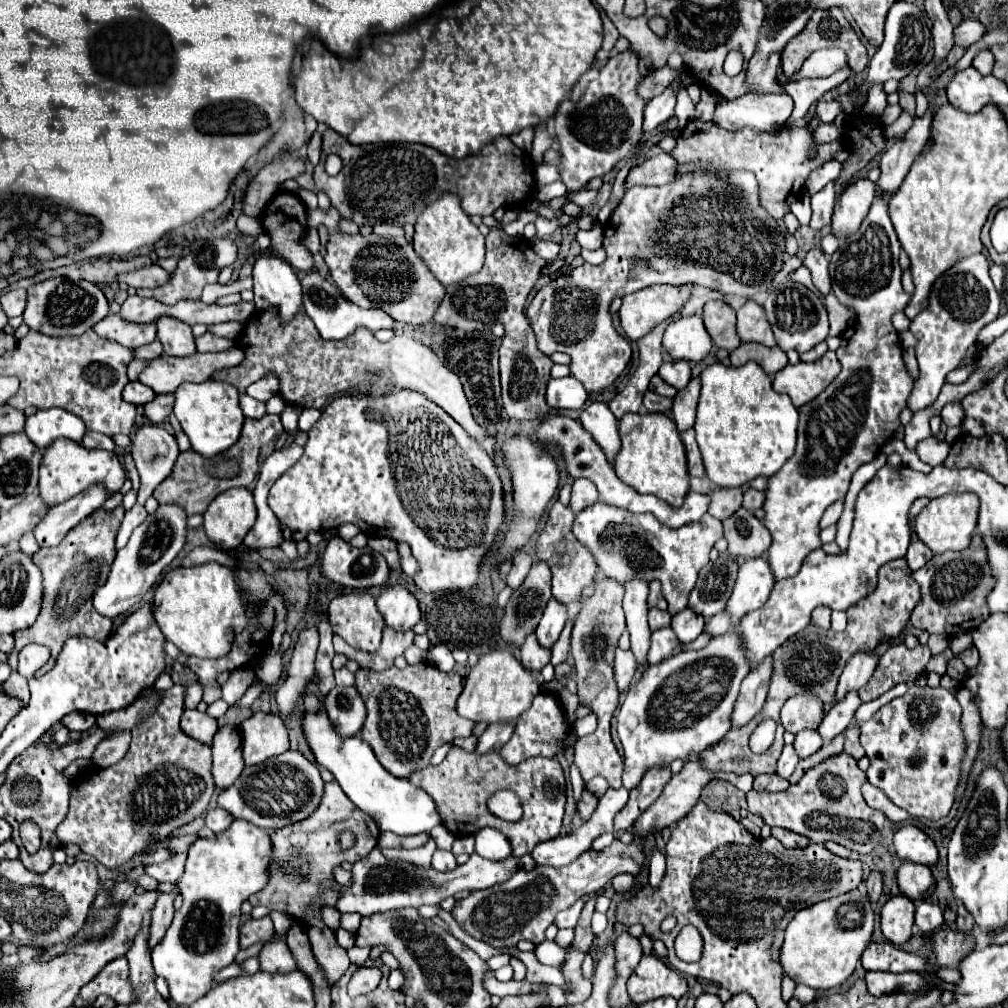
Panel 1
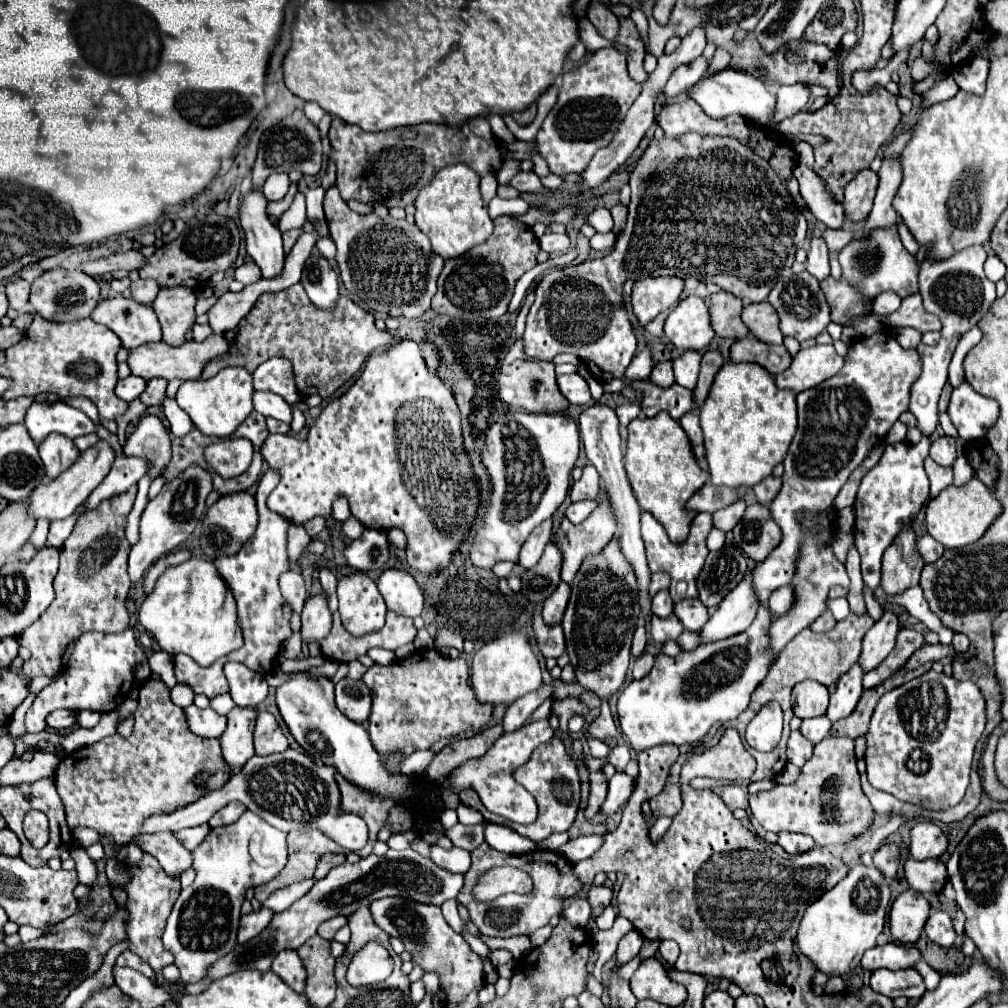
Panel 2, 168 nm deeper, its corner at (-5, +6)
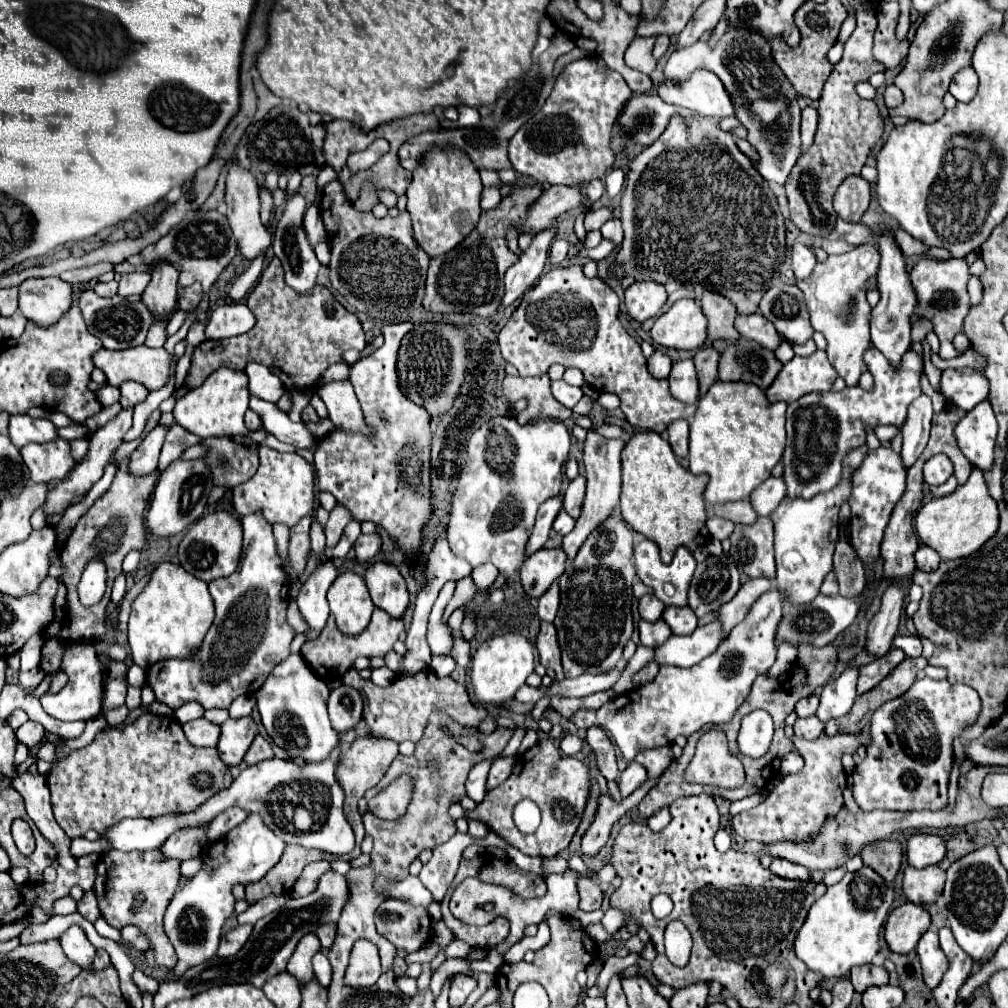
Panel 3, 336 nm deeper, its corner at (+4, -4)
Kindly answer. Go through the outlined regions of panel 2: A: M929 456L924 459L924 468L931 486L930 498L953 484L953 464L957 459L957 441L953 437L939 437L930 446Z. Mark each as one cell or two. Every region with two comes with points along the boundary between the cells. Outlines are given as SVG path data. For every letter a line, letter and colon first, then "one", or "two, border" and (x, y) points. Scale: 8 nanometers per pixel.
A: two, border (929, 456), (942, 466), (952, 466)

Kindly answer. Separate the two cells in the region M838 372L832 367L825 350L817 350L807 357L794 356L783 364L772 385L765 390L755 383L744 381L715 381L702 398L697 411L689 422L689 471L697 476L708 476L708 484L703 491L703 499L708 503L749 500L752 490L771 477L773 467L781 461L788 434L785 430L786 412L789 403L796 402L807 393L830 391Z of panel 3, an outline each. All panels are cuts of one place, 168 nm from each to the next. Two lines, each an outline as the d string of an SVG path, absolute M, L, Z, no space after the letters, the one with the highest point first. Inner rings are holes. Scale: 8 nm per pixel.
M817 350L807 357L794 356L783 364L765 394L770 402L794 403L807 393L832 390L837 377L838 372L829 363L826 351Z
M715 381L702 398L697 411L689 422L689 471L697 476L708 476L703 499L708 503L749 500L752 490L771 477L773 467L781 461L788 434L785 430L788 404L785 401L770 402L765 390L755 383L744 381Z

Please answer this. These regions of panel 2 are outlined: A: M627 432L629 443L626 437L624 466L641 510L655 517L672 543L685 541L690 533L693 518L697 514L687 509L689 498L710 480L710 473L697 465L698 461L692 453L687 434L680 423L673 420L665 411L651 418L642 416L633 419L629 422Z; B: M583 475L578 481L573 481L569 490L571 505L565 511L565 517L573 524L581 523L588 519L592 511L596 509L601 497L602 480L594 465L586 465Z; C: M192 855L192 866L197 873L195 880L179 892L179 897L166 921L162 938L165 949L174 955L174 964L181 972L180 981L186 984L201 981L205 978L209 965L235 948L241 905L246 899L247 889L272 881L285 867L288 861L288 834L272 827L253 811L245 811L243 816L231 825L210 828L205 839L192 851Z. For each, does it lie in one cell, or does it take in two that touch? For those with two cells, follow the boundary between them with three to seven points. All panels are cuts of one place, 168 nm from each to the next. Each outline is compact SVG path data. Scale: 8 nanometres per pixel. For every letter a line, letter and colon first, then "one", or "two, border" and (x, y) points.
A: one
B: two, border (598, 499), (584, 500), (571, 502)
C: one

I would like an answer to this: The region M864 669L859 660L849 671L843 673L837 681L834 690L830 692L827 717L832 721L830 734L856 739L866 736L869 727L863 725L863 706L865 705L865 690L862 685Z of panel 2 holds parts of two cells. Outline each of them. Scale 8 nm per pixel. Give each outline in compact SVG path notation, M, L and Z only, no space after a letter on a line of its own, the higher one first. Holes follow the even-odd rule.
M856 660L849 671L840 676L834 690L830 692L829 706L826 711L832 723L853 713L860 697L865 693L862 685L863 677L864 669L859 660Z
M865 693L860 697L855 710L848 717L844 717L835 723L832 723L830 734L834 736L845 736L856 739L856 737L866 736L869 727L863 725L863 706L865 705Z

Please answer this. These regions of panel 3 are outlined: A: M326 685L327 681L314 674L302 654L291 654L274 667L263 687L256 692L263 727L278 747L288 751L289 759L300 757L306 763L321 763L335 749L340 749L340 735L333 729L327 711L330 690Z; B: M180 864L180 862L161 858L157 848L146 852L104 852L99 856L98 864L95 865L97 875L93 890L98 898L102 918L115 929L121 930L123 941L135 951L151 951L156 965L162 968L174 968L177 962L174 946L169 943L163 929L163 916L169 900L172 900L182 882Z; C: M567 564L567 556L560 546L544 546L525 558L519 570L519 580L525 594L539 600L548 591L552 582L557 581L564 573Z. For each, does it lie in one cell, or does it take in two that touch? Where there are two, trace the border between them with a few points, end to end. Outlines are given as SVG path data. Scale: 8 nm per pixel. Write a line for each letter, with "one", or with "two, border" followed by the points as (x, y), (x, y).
A: one
B: two, border (121, 930), (127, 925), (135, 926), (148, 939), (149, 949)
C: one

